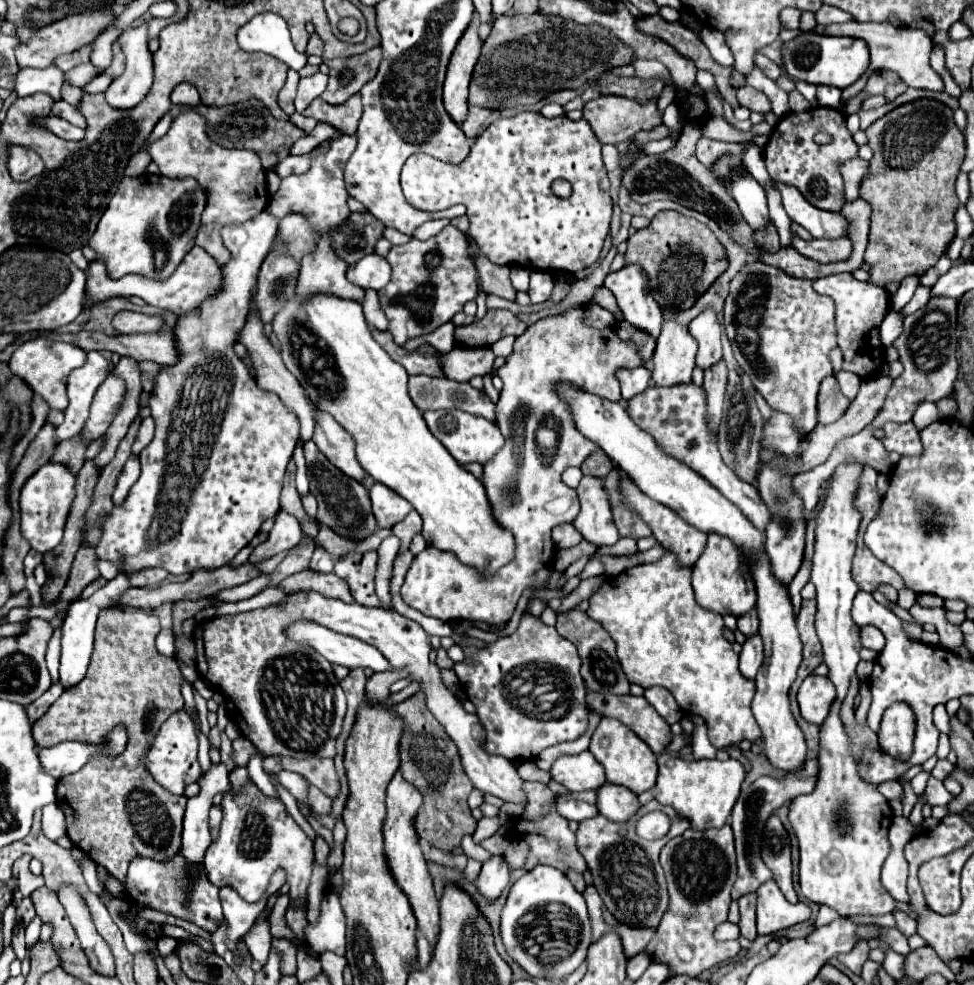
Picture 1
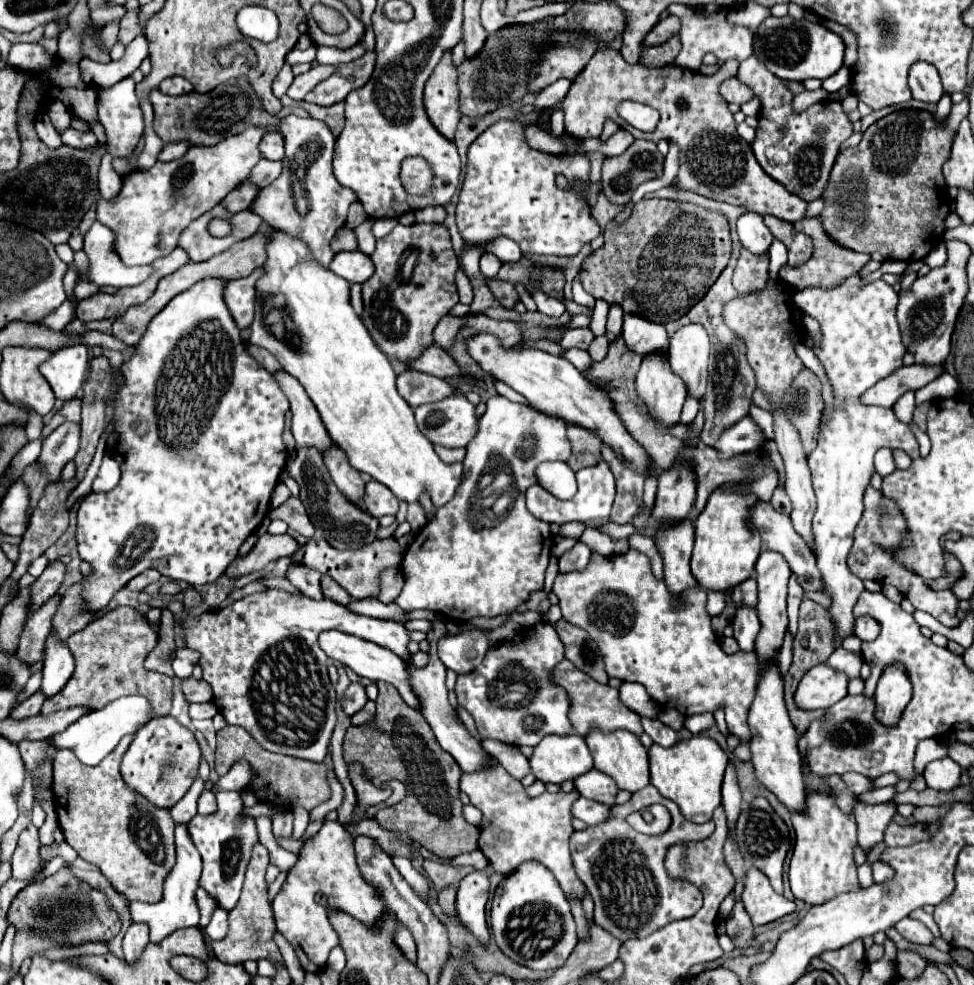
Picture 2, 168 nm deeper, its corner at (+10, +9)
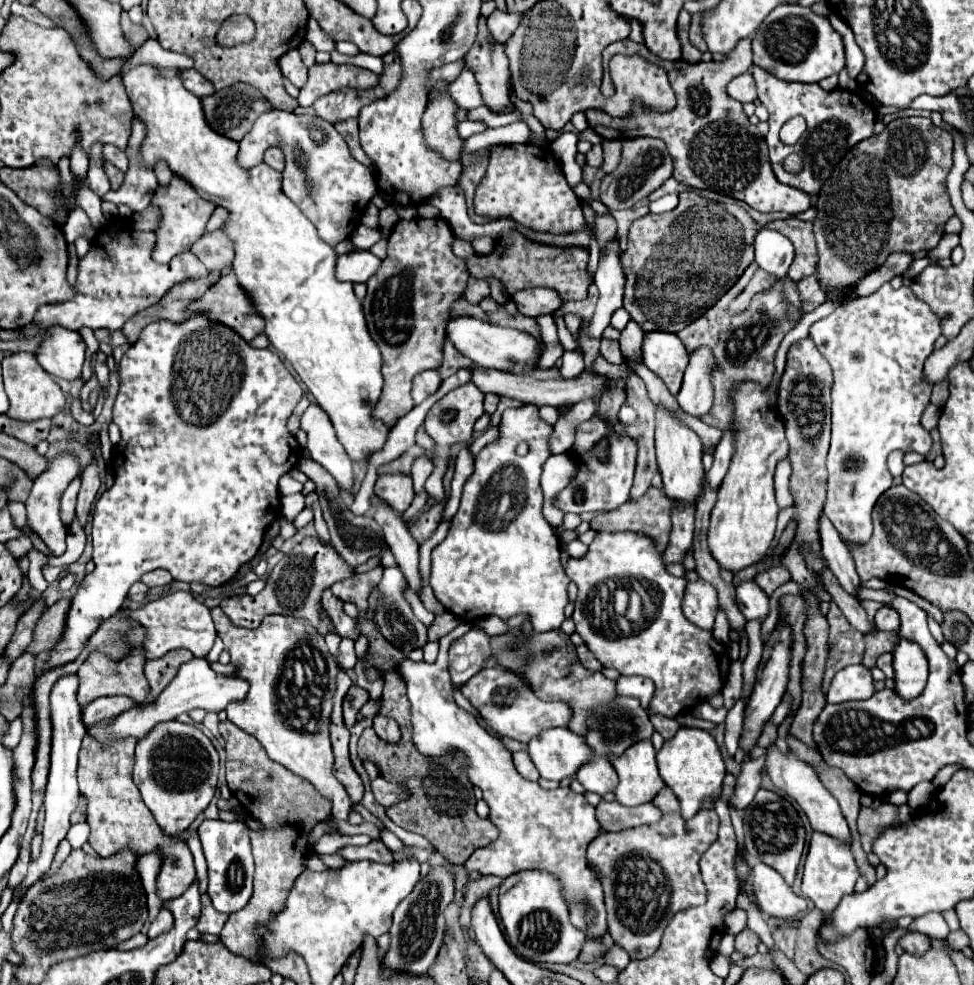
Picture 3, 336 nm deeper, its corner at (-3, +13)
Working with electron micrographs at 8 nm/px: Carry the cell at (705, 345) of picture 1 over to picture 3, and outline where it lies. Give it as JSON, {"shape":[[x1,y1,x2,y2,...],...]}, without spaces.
{"shape":[[697,347,689,355,683,385,677,393,679,407,693,415,705,415,713,405,713,351,711,347]]}

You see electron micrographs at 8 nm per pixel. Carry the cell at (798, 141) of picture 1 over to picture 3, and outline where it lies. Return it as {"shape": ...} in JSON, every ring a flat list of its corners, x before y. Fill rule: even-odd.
{"shape":[[753,65,749,71,757,83,759,101,769,111,769,121,767,121,769,133,765,135,765,141,769,145,769,159,771,159,773,173,777,175,777,179,781,183,801,189,809,195,817,195,821,191,823,183,831,177,837,163,843,159,845,151,855,147,861,139,867,139,873,135,873,125,877,119,875,107,853,91,845,91,845,89,823,91,817,83,783,81,757,65],[797,115,803,115,807,119,807,131,803,133,801,141,797,141,795,145,785,145,779,139,779,129,785,121,789,121,791,117,797,117],[793,153,803,159,803,169,797,173,789,173,783,167,785,157,789,157]]}

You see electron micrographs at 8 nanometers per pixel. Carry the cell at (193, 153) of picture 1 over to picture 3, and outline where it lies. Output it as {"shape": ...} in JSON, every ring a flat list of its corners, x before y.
{"shape":[[223,229,205,233,203,237,199,237,193,243,191,251,203,261,207,271,223,269,223,267,231,265,231,261,233,261,233,241,229,239,229,235]]}

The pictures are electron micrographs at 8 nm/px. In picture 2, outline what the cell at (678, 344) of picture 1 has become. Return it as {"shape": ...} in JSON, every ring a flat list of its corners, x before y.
{"shape":[[656,353,642,359,636,375,636,393,656,423,672,427,680,421,686,387,680,377,672,373,664,355]]}

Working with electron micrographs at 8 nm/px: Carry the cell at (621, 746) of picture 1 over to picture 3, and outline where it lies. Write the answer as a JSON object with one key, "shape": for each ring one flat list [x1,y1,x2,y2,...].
{"shape":[[649,739,637,741,621,755,611,755,609,761,619,773,619,785,615,789,621,805,643,805,649,803,661,787,665,787,655,761,655,747]]}

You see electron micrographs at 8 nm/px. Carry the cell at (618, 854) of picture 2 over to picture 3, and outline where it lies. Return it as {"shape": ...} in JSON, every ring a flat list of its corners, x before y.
{"shape":[[663,787,651,805,663,811,659,823,619,833,603,831,587,847,587,863,605,891,609,933,631,959,645,959,657,951,663,931,677,911,707,901,699,859,717,841,719,831,719,817,713,809,697,813,689,821,683,819,679,799,669,787]]}

